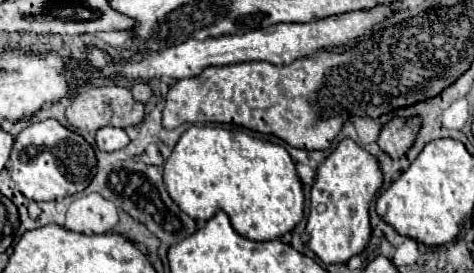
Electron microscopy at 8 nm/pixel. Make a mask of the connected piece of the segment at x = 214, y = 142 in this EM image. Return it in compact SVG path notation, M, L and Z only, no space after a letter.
M192 125L178 139L172 155L164 163L164 183L172 201L192 219L208 221L218 211L230 217L236 233L250 241L274 241L292 231L304 217L304 193L296 175L296 165L282 145L248 135L236 127Z

